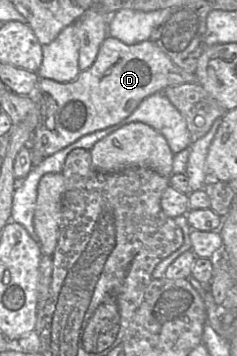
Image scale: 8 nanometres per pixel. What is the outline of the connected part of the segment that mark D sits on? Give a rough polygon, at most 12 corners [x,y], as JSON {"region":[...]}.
{"region":[[107,36],[73,81],[39,79],[32,165],[196,82],[151,40]]}

